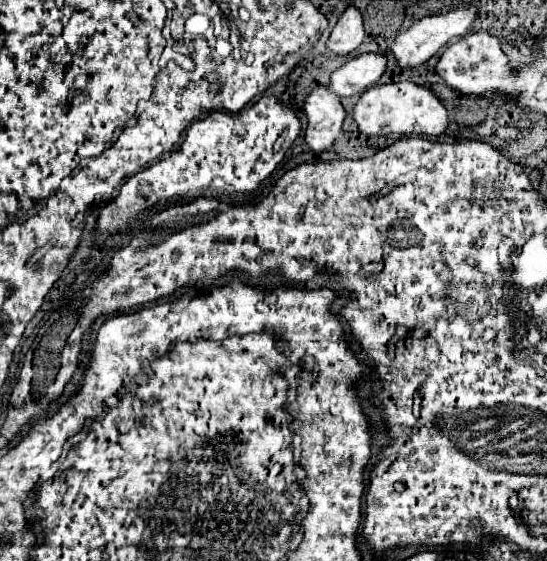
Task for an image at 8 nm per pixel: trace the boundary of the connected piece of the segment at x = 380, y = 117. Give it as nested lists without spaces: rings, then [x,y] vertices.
[[[408,81],[374,85],[358,99],[352,115],[360,131],[368,137],[388,137],[388,135],[418,137],[422,135],[436,138],[446,131],[446,125],[448,125],[448,113],[444,105],[440,103],[440,99],[432,91],[420,85],[408,83]]]

